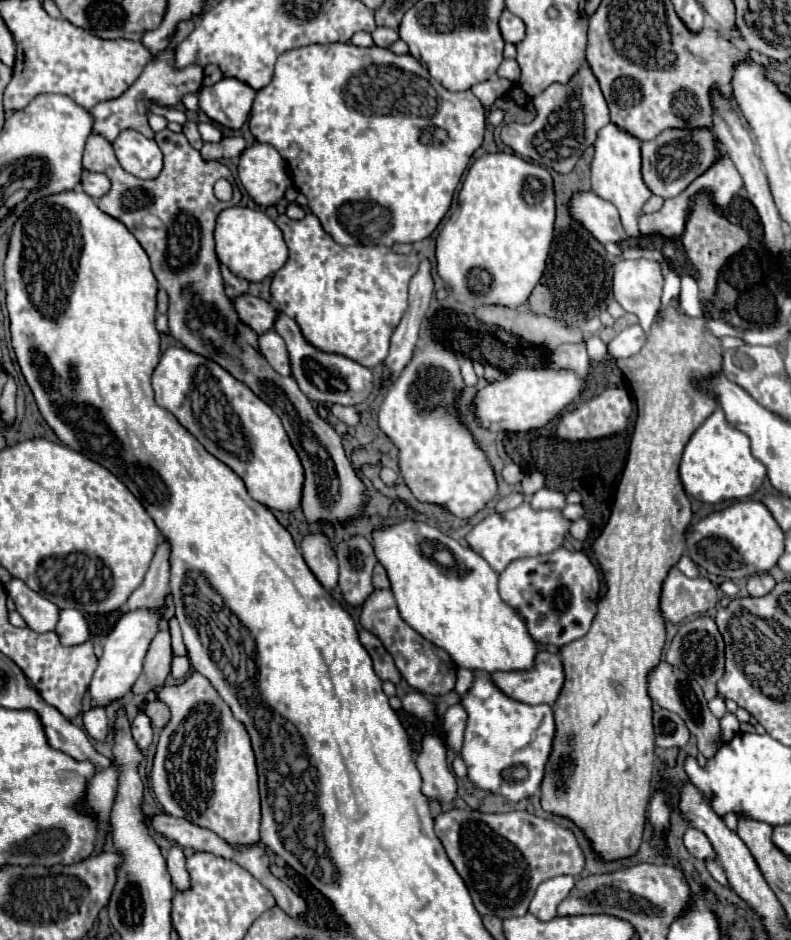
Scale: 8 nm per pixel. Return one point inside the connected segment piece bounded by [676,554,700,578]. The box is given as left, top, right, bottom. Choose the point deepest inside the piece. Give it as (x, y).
(686, 565)

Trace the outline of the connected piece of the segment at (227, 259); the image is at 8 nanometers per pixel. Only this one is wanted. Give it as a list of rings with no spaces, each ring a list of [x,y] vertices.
[[[242,206],[222,210],[216,220],[214,238],[218,260],[226,264],[236,276],[242,276],[248,282],[262,282],[266,276],[272,276],[276,270],[280,270],[288,258],[280,228],[262,210]]]

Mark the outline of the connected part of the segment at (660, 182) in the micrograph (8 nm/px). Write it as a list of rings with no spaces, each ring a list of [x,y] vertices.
[[[664,130],[650,142],[642,144],[642,178],[652,194],[662,198],[678,196],[696,176],[716,160],[716,144],[710,130]]]

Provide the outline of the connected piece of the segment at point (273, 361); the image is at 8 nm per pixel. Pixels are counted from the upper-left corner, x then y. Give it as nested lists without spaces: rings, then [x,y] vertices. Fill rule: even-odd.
[[[264,332],[258,336],[258,348],[262,356],[268,360],[268,364],[282,376],[290,376],[290,360],[286,352],[284,340],[274,332]]]

